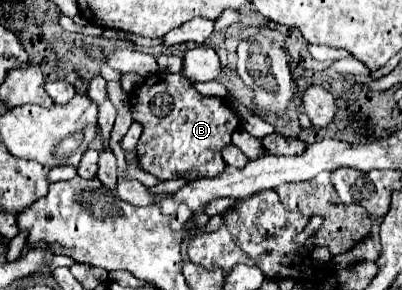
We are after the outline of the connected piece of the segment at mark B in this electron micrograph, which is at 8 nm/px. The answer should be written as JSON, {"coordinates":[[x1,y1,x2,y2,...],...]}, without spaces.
{"coordinates":[[160,71,146,77,128,97,134,121,142,123,144,131,136,145,136,157,142,169,166,181,176,177,212,177,224,171,222,149,230,145,232,133,240,127,240,117,224,99,204,97,180,73]]}

